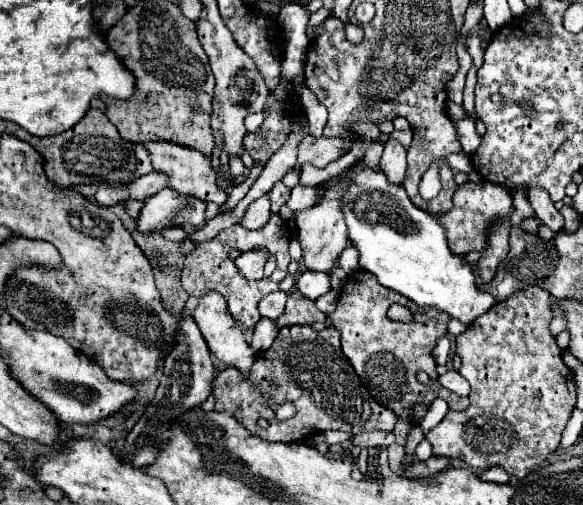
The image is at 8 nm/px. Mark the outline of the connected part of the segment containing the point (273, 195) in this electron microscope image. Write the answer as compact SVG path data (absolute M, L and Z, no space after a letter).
M278 181L278 183L274 183L274 187L270 189L268 197L270 197L270 203L272 203L272 211L278 213L280 207L290 199L290 189L288 189L282 181Z

